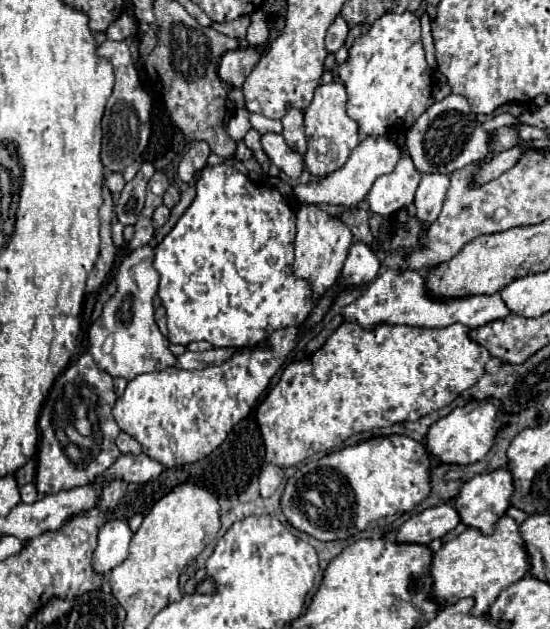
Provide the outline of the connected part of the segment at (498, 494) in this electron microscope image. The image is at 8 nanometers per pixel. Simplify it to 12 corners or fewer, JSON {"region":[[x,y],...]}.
{"region":[[507,468],[473,476],[455,498],[461,522],[495,532],[513,496]]}

